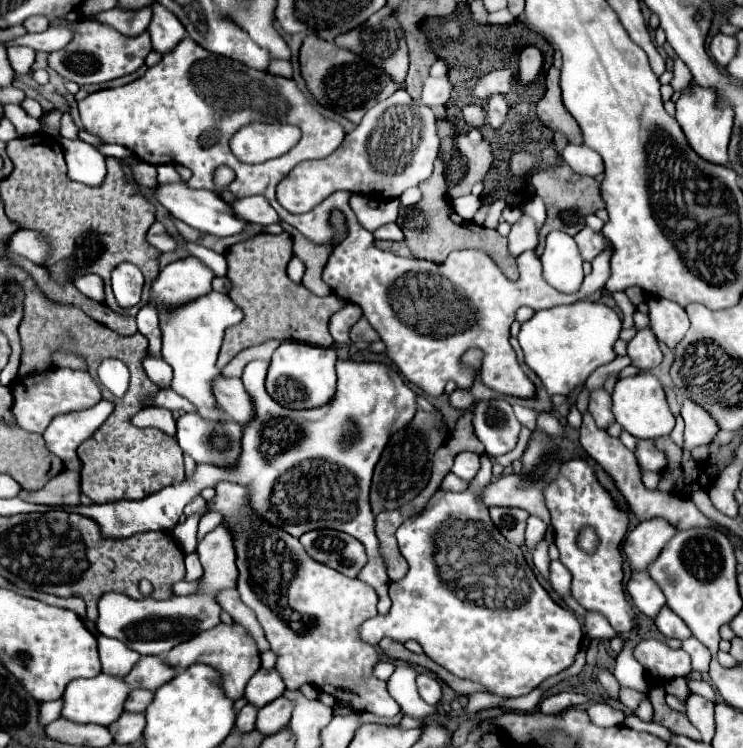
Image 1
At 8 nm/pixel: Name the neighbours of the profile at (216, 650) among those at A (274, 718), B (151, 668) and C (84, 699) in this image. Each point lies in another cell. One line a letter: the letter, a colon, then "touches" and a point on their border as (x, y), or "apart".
A: apart
B: touches (169, 664)
C: apart

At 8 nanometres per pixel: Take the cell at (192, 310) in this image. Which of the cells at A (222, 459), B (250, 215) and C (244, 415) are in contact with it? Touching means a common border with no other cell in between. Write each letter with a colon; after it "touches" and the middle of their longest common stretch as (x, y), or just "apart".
A: touches (209, 418)
B: apart
C: touches (212, 390)

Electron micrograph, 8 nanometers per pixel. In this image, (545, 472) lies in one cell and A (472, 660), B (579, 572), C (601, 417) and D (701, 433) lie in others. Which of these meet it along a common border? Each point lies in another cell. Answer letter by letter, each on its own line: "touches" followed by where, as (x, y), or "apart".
A: touches (482, 495)
B: touches (544, 494)
C: apart
D: apart

